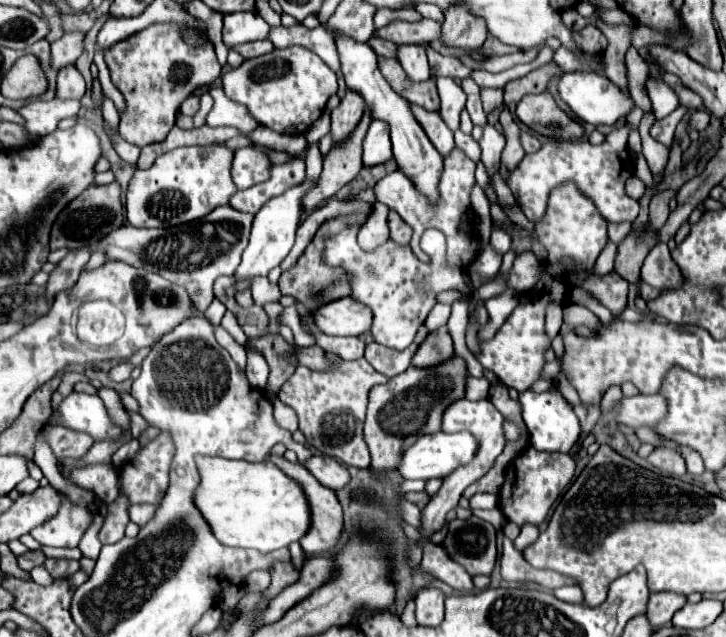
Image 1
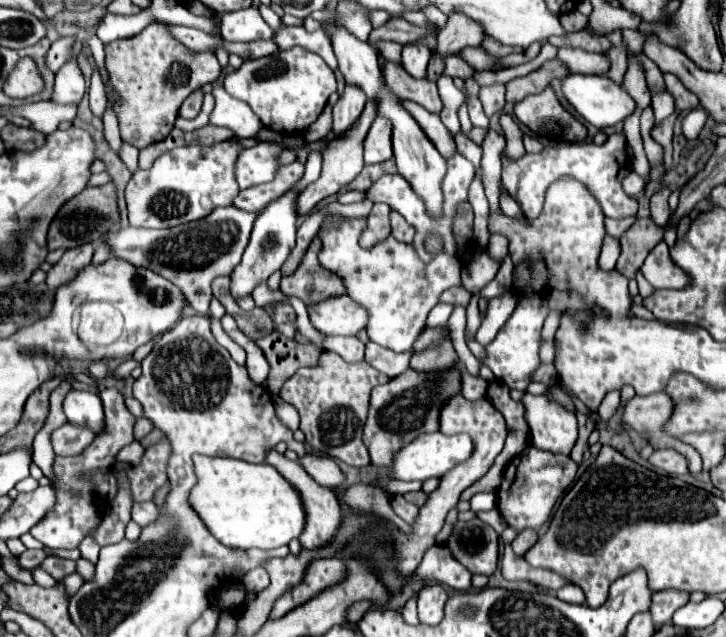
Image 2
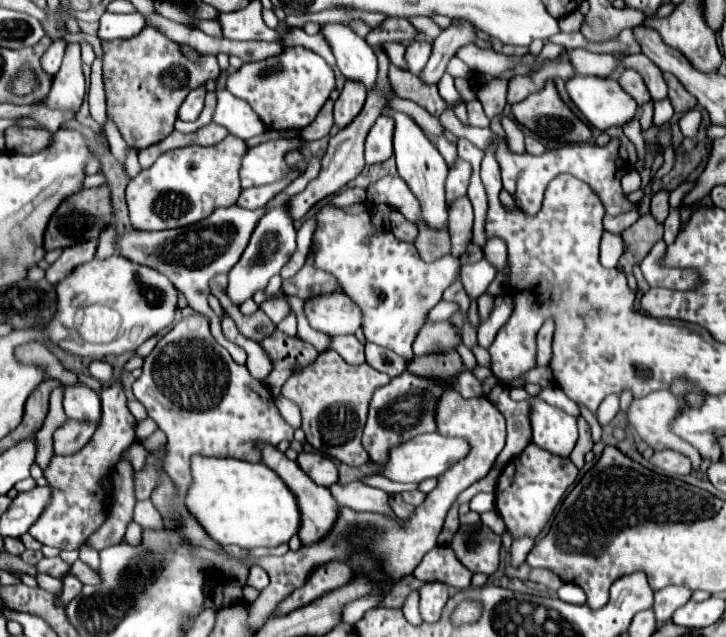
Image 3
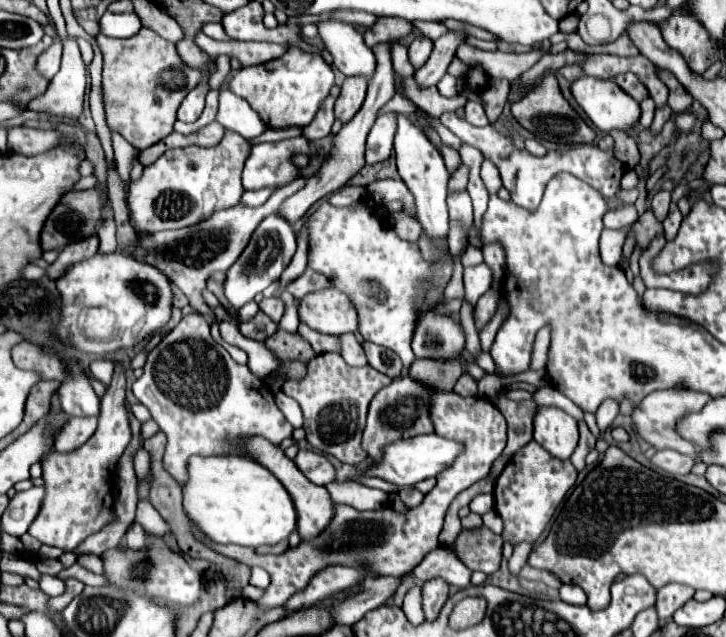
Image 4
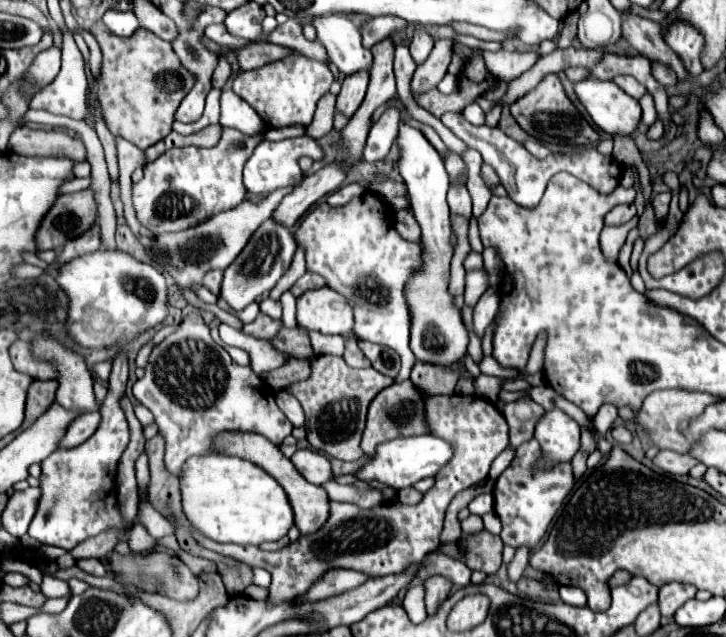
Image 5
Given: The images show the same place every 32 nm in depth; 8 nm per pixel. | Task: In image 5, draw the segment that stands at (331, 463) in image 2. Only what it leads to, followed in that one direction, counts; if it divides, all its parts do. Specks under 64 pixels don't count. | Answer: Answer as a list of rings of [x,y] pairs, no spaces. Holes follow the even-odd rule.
[[[296,450],[296,454],[290,458],[296,470],[312,484],[324,484],[332,478],[330,462],[324,454],[314,450]]]

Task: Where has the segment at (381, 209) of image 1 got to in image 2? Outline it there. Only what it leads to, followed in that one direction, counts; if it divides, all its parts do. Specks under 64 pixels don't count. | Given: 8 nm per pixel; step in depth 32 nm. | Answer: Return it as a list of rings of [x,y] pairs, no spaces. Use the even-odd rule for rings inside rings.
[[[374,204],[370,216],[368,216],[368,228],[364,230],[360,244],[362,246],[374,246],[376,240],[384,240],[390,234],[390,220],[388,220],[390,208],[388,204]]]

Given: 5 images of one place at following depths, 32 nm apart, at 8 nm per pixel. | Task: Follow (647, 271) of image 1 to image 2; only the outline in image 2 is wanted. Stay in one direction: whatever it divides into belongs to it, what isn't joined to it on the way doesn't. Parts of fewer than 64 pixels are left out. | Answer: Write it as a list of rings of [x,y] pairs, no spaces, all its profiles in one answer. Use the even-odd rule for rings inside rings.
[[[658,242],[652,252],[646,256],[644,264],[642,264],[642,274],[644,278],[652,284],[652,288],[686,288],[688,280],[692,280],[692,276],[688,276],[688,272],[680,270],[678,266],[674,266],[668,258],[668,246],[666,242]]]

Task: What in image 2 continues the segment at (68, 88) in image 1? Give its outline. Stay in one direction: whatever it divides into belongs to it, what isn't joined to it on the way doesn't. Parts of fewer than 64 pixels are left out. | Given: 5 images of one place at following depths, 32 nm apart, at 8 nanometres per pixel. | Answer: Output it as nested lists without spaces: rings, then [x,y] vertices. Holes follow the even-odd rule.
[[[72,56],[72,60],[66,60],[66,64],[56,72],[56,82],[50,100],[56,104],[80,104],[84,92],[86,82],[78,68],[78,56]]]

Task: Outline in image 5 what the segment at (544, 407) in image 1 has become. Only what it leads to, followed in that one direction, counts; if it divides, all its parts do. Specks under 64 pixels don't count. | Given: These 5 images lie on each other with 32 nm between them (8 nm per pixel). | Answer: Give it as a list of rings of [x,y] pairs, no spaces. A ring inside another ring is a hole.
[[[558,408],[546,412],[538,420],[534,438],[540,442],[542,450],[540,468],[554,468],[556,464],[570,462],[580,450],[580,426]]]

